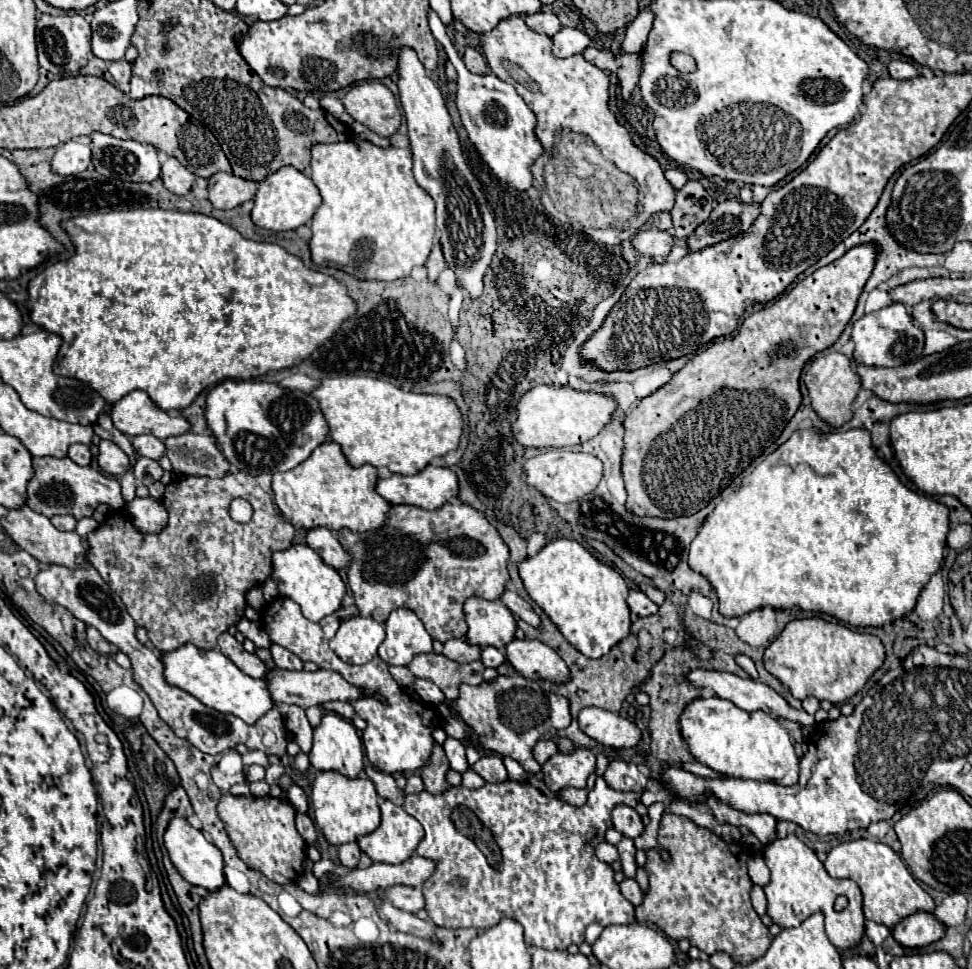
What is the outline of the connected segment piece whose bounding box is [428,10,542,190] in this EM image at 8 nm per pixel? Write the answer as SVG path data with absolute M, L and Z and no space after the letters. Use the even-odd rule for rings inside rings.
M428 10L428 22L434 38L443 46L447 57L456 72L458 72L458 92L456 92L456 104L462 118L462 124L468 132L470 142L476 146L484 162L490 166L490 170L510 186L518 190L526 190L532 186L534 178L530 174L530 164L542 154L542 146L534 134L536 128L536 116L526 106L526 102L516 94L514 86L508 82L502 82L494 74L472 74L464 66L462 58L458 56L450 36L446 34L446 26L440 22L434 10Z

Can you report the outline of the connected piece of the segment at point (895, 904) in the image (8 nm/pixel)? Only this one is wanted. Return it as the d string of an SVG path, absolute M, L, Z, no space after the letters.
M866 838L842 842L828 852L824 866L832 878L854 880L860 886L862 896L864 896L864 916L868 920L888 926L890 930L902 918L906 918L918 910L926 910L926 912L934 910L934 900L908 872L900 854L882 842L874 842L874 840L866 840Z

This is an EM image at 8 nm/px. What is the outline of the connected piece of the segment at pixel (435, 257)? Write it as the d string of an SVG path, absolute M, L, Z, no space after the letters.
M436 242L436 244L434 244L434 248L432 248L432 252L430 252L430 256L428 256L428 260L426 260L426 270L428 270L428 278L430 278L430 280L436 280L436 278L440 276L442 268L444 268L442 246L440 246L440 242Z

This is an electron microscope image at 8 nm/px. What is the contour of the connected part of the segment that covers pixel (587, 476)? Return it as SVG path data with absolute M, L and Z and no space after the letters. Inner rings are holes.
M548 450L542 452L530 460L524 462L524 470L526 470L526 482L538 490L540 494L544 494L550 500L556 502L574 502L580 500L582 496L590 494L604 472L604 464L592 456L592 454L584 454L584 452L566 452L566 450Z

